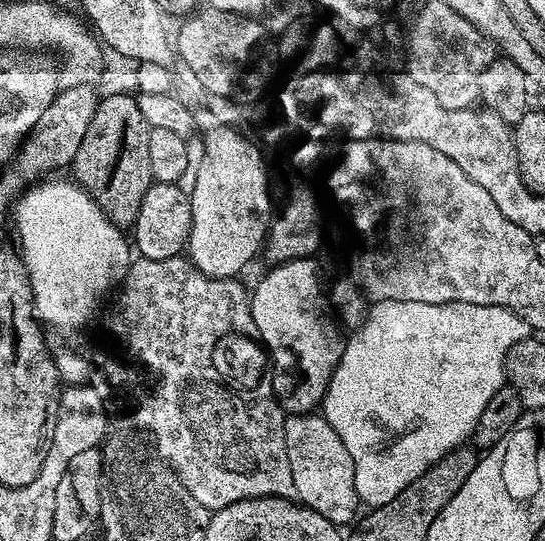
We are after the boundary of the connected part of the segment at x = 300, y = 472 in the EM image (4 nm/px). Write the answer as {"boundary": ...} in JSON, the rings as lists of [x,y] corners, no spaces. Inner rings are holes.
{"boundary":[[[290,414],[285,420],[284,443],[298,502],[333,525],[352,524],[360,506],[354,487],[354,460],[335,429],[320,414]]]}

